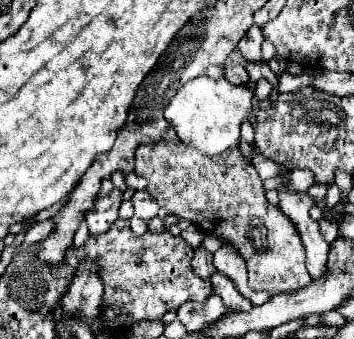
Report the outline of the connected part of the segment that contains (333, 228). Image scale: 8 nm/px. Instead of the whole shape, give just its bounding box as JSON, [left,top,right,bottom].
[320,220,338,244]

